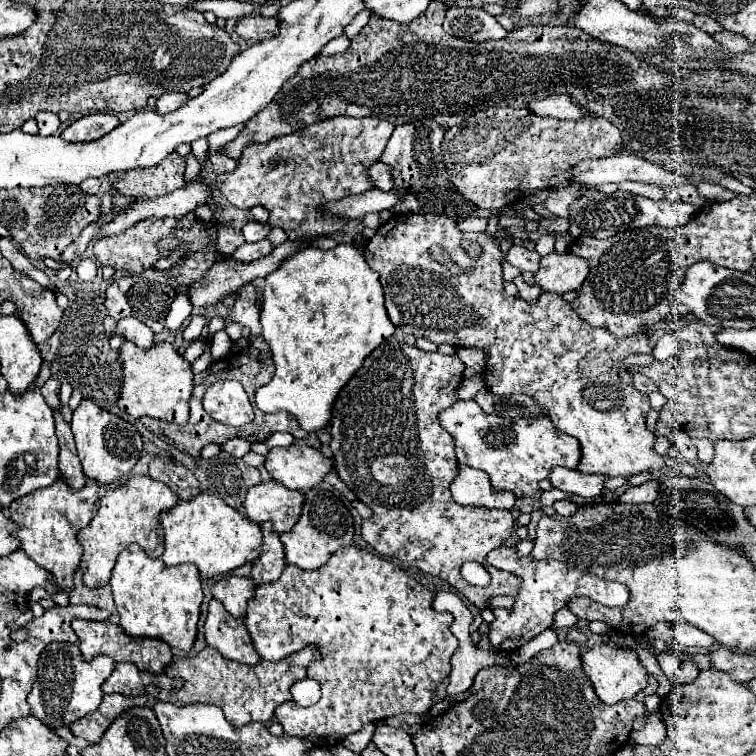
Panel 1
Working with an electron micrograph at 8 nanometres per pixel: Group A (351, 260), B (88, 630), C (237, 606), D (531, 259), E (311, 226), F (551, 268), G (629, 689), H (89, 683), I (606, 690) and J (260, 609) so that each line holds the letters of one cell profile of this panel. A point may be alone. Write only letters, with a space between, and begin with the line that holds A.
A
B
C
D
E
F
G I
H
J

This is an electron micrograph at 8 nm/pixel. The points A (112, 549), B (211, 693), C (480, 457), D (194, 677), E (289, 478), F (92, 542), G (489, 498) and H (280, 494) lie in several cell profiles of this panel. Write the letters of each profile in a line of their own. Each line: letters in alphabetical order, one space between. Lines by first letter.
A F
B D
C
E
G
H

